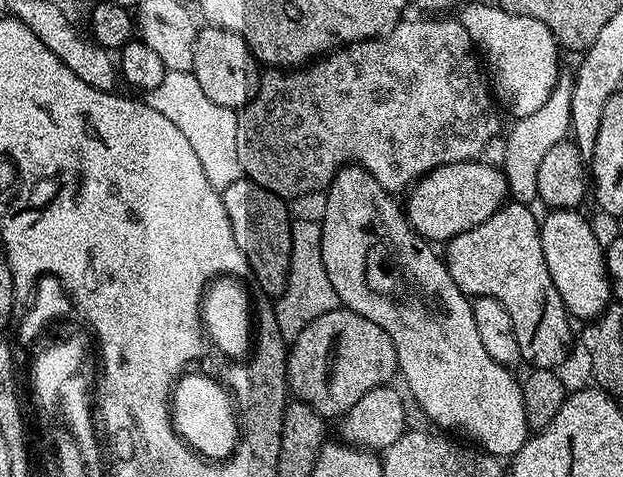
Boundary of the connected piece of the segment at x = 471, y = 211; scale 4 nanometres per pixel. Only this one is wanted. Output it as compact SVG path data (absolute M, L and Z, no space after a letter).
M475 159L439 166L408 189L409 201L404 201L403 211L414 232L430 242L448 242L500 210L509 196L505 173L498 165L481 163Z

